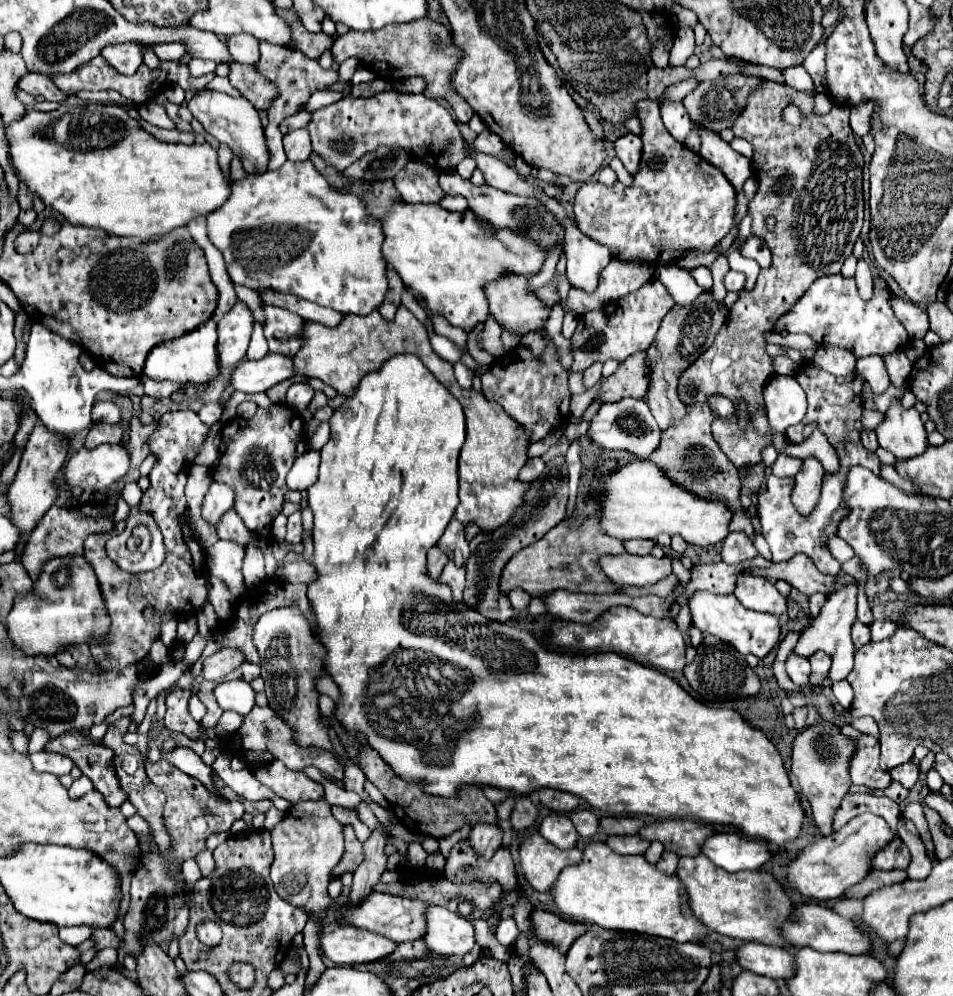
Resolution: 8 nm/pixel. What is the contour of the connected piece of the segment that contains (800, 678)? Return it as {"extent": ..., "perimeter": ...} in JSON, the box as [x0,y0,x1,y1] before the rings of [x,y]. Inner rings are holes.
{"extent":[787,651,811,685],"perimeter":[[[795,651],[787,657],[787,675],[791,677],[791,681],[795,685],[807,685],[807,679],[809,679],[809,673],[811,673],[811,665],[809,665],[809,659],[807,657],[801,657],[797,655]]]}

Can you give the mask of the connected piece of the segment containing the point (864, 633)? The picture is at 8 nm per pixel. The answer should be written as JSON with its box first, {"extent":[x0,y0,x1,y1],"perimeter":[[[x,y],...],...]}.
{"extent":[853,621,871,649],"perimeter":[[[857,621],[857,627],[853,627],[853,645],[855,645],[855,649],[859,649],[859,647],[867,645],[869,641],[871,641],[871,635],[869,635],[869,627]]]}

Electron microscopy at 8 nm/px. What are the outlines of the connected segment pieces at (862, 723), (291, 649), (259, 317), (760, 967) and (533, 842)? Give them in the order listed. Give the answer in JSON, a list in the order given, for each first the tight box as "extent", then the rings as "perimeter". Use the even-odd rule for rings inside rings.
[{"extent":[842,710,880,739],"perimeter":[[[848,710],[842,712],[842,717],[845,724],[850,724],[862,733],[872,735],[877,739],[880,737],[878,725],[873,718],[869,716],[854,718],[850,715]]]},{"extent":[253,607,331,751],"perimeter":[[[283,607],[265,613],[259,623],[255,625],[253,641],[257,645],[259,657],[261,657],[261,677],[265,681],[265,693],[269,699],[269,707],[277,711],[277,715],[283,715],[295,729],[297,729],[297,741],[299,745],[315,745],[323,747],[327,751],[331,749],[327,727],[319,723],[319,705],[317,705],[317,689],[315,689],[315,679],[325,673],[323,667],[323,657],[325,657],[325,647],[313,637],[307,619],[299,609],[295,607]],[[291,691],[293,697],[283,697],[283,693]]]},{"extent":[234,284,265,325],"perimeter":[[[234,284],[234,289],[238,299],[244,302],[253,313],[254,318],[263,325],[265,315],[262,312],[262,301],[256,291],[245,286]]]},{"extent":[735,941,793,979],"perimeter":[[[743,941],[735,949],[735,961],[743,969],[753,973],[771,977],[771,979],[785,979],[793,975],[793,953],[773,945],[761,945],[757,941]]]},{"extent":[519,833,581,891],"perimeter":[[[529,833],[519,845],[519,861],[525,883],[535,891],[547,891],[563,867],[581,861],[581,851],[559,849],[539,833]]]}]

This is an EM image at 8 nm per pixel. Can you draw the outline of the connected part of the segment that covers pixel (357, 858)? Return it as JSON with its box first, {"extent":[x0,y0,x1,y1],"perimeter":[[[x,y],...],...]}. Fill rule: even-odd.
{"extent":[333,825,363,877],"perimeter":[[[345,825],[345,853],[339,861],[339,865],[333,869],[333,877],[339,877],[345,871],[355,871],[357,865],[363,861],[363,847],[361,841],[355,837],[355,831],[351,825]]]}

